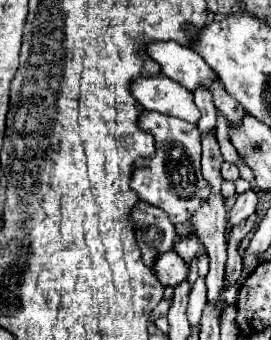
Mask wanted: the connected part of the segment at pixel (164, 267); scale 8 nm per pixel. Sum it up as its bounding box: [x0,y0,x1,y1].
[152,250,190,286]

